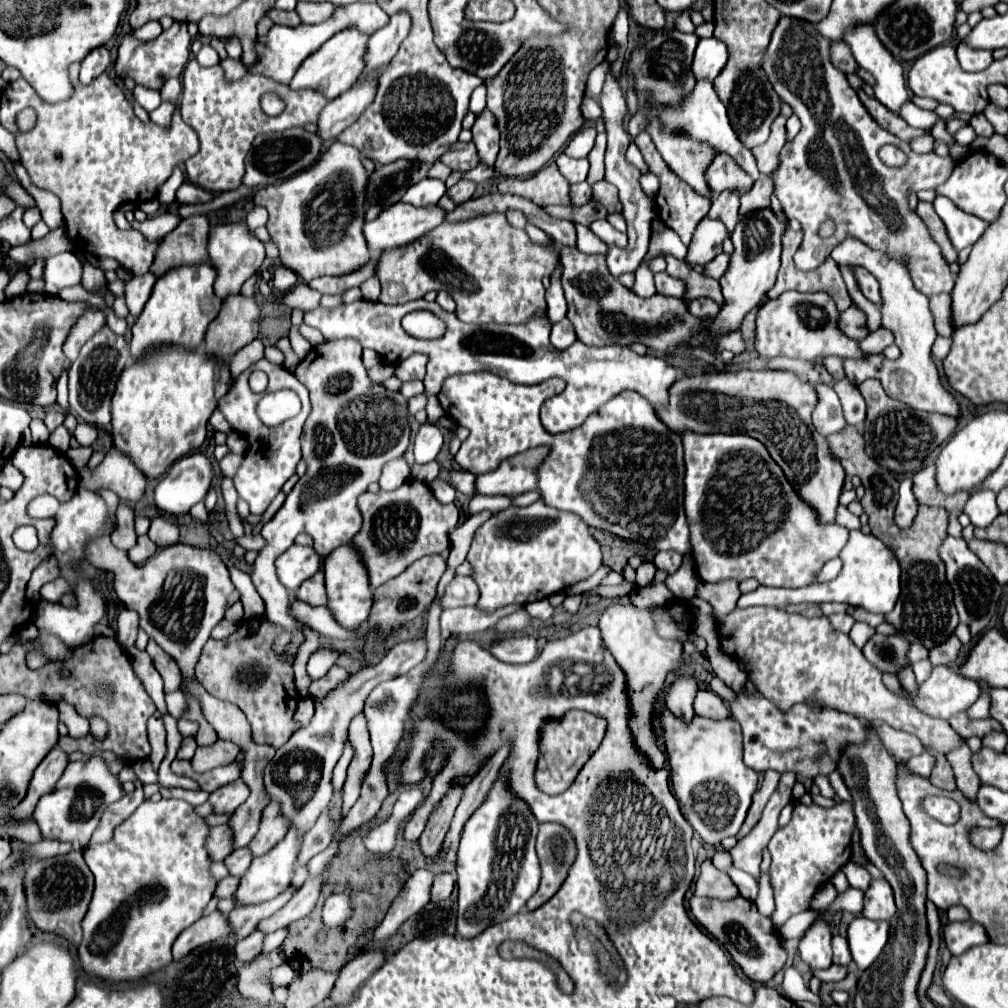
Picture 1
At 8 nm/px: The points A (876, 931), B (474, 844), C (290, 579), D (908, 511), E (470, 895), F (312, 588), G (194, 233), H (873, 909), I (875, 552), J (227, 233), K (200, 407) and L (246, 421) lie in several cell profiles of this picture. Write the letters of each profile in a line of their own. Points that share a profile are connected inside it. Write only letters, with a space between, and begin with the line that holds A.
A
B E
C
D
F
G
H
I
J
K
L

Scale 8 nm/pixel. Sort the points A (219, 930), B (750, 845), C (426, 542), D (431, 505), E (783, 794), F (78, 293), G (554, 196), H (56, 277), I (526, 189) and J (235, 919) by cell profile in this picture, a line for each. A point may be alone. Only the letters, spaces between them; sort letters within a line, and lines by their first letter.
A
B E
C D
F
G I
H
J

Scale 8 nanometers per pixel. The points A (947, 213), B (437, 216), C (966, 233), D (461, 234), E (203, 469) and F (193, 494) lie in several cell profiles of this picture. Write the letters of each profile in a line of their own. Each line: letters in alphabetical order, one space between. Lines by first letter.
A C
B
D
E F

